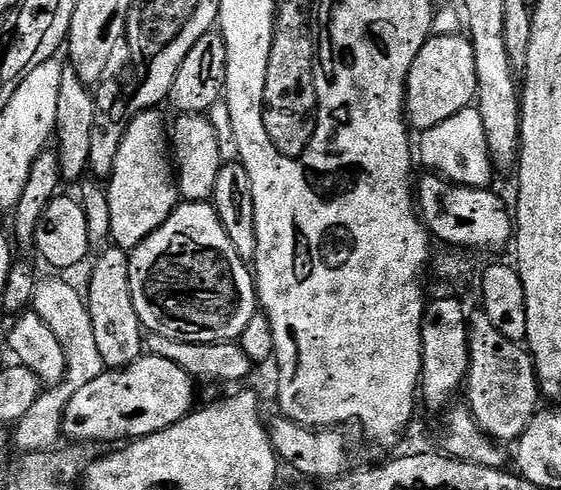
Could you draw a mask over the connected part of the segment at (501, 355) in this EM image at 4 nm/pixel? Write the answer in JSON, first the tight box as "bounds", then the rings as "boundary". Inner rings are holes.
{"bounds":[467,311,542,443],"boundary":[[[482,311],[471,314],[468,322],[468,393],[467,408],[488,436],[501,443],[515,443],[532,422],[542,401],[540,382],[536,379],[536,365],[523,344],[498,335],[494,323]]]}

